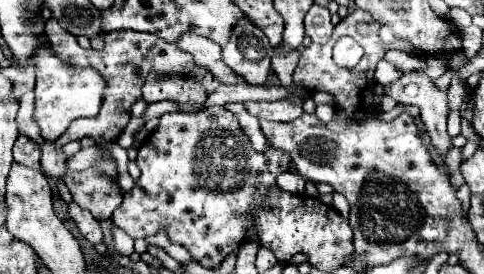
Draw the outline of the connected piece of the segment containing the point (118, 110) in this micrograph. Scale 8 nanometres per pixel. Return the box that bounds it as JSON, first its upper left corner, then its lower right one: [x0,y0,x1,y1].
[45,19,221,151]

